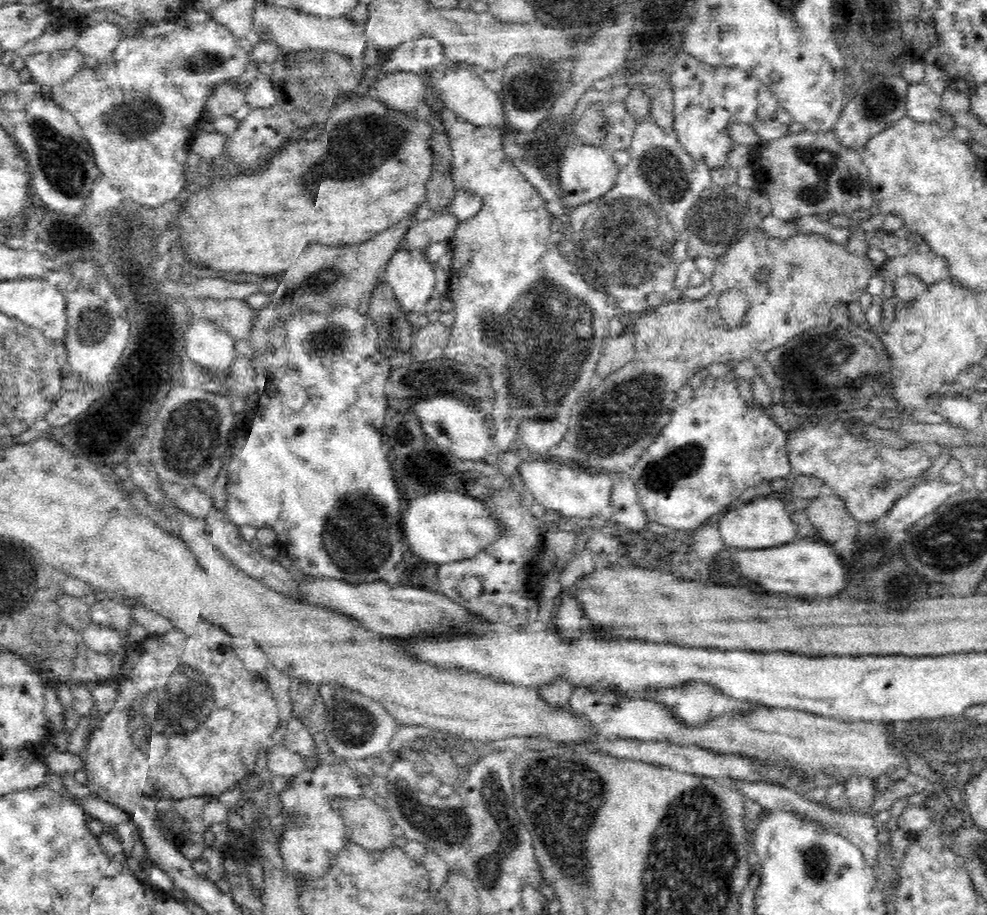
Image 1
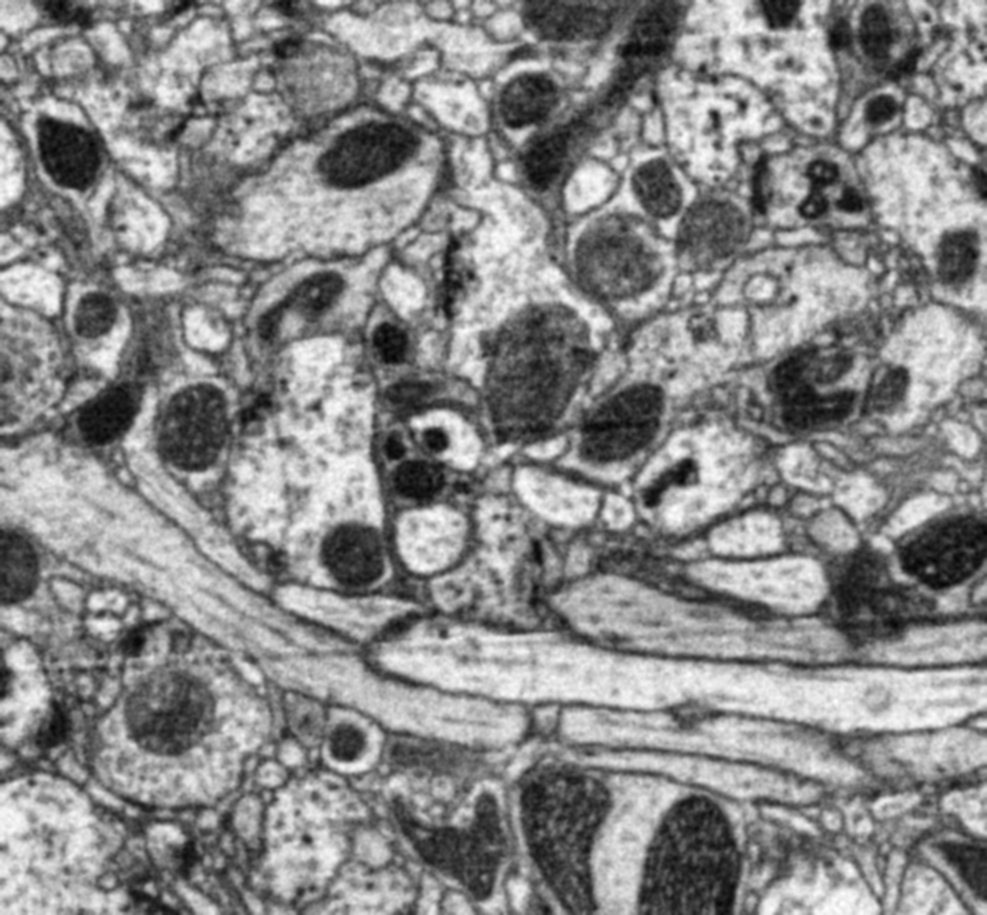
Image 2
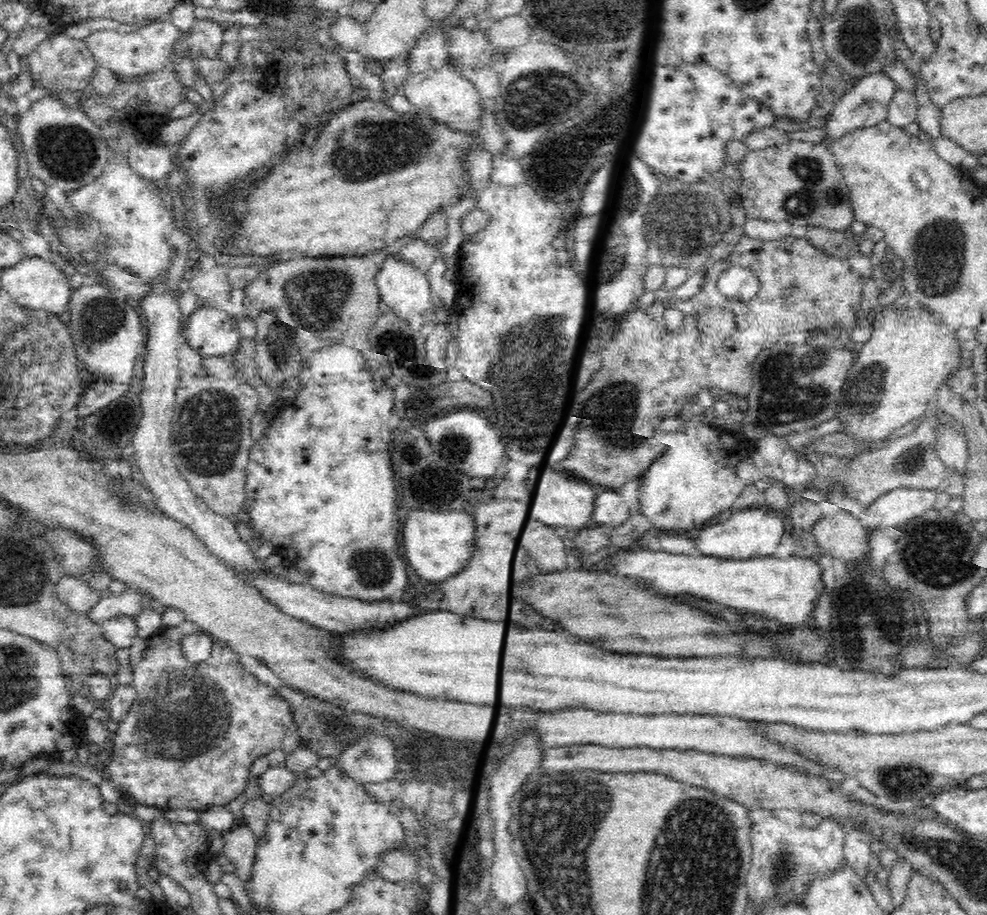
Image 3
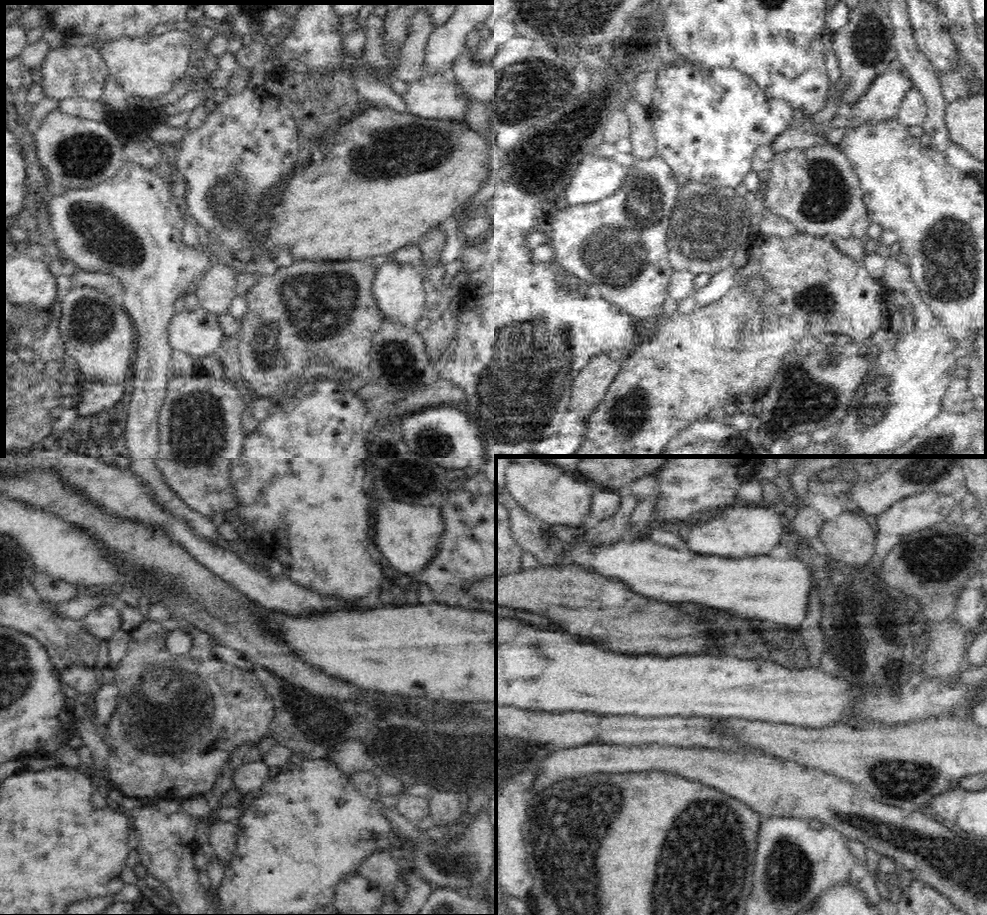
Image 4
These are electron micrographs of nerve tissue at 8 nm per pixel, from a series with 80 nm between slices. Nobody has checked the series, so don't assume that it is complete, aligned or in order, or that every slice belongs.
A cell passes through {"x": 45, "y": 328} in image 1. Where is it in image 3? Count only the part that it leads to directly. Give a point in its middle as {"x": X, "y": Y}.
{"x": 36, "y": 284}

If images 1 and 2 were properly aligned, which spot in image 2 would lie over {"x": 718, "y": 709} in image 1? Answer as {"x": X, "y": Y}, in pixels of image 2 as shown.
{"x": 714, "y": 721}

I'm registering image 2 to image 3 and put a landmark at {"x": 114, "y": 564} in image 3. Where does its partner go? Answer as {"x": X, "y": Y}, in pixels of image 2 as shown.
{"x": 98, "y": 559}

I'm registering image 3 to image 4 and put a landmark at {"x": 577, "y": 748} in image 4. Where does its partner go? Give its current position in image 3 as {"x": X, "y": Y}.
{"x": 570, "y": 747}

